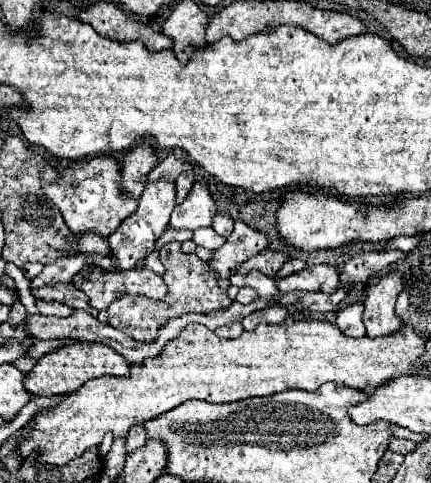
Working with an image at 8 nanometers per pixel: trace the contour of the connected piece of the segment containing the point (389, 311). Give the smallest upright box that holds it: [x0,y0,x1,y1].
[365,272,405,336]

